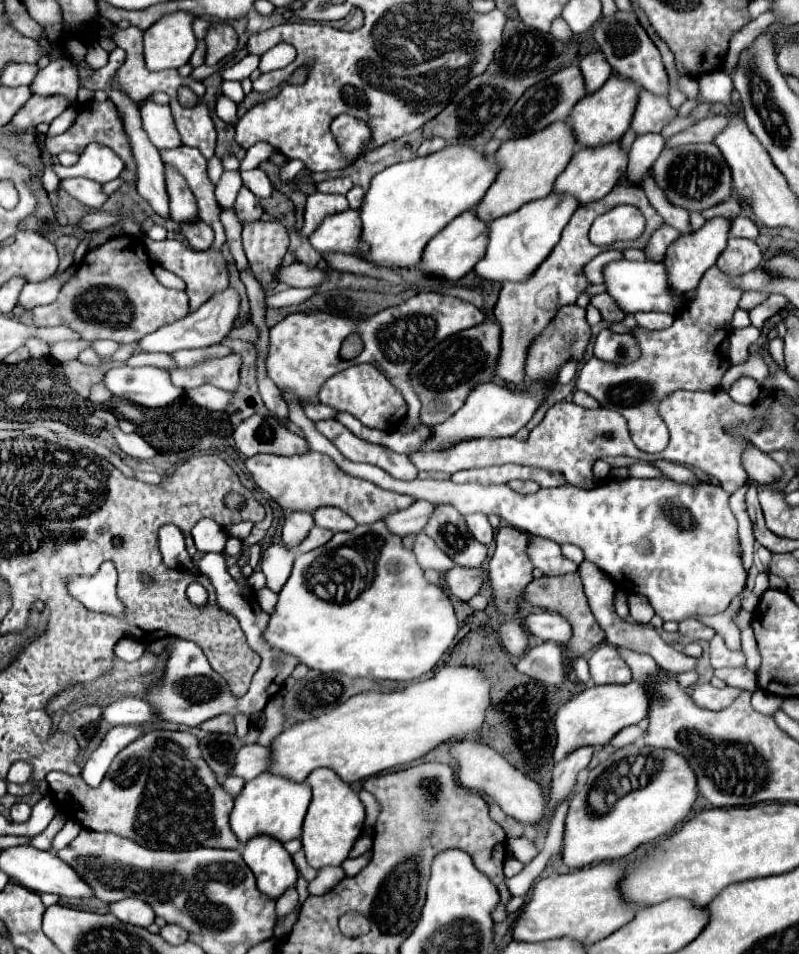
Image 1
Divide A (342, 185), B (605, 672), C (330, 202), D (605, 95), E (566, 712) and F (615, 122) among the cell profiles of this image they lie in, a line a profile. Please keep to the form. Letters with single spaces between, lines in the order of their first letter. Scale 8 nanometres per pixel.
A
B
C
D F
E

